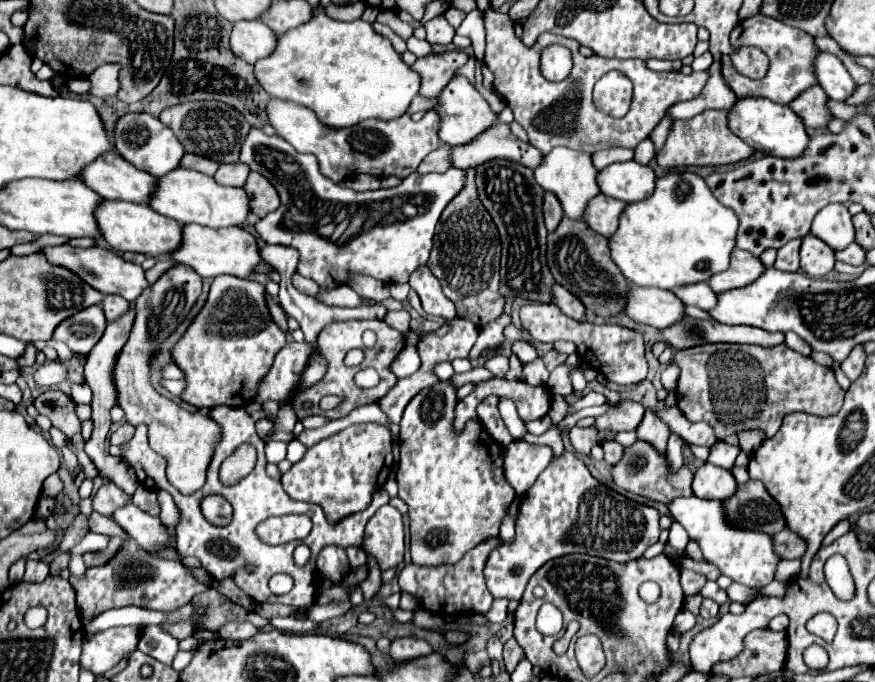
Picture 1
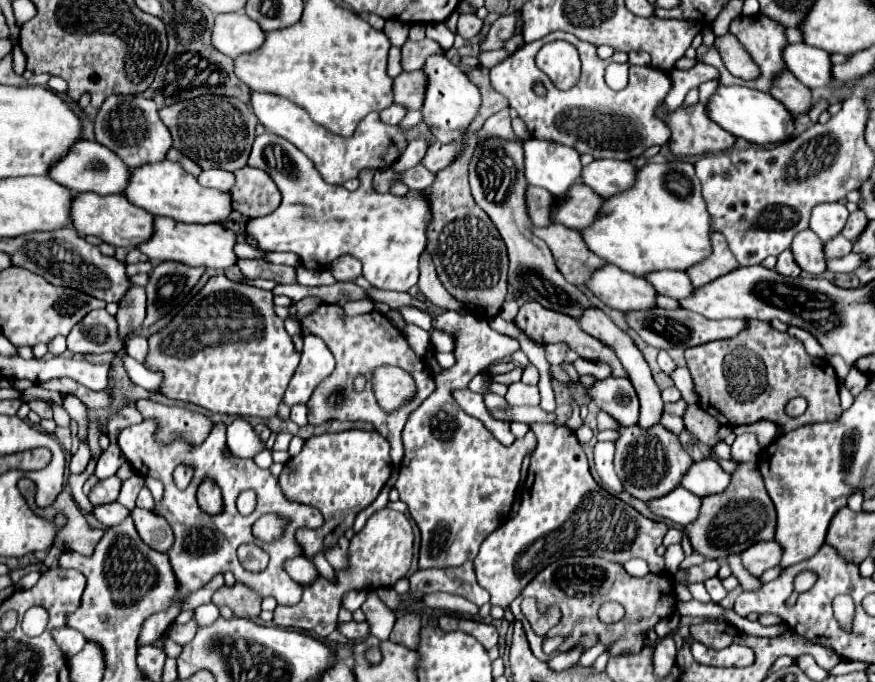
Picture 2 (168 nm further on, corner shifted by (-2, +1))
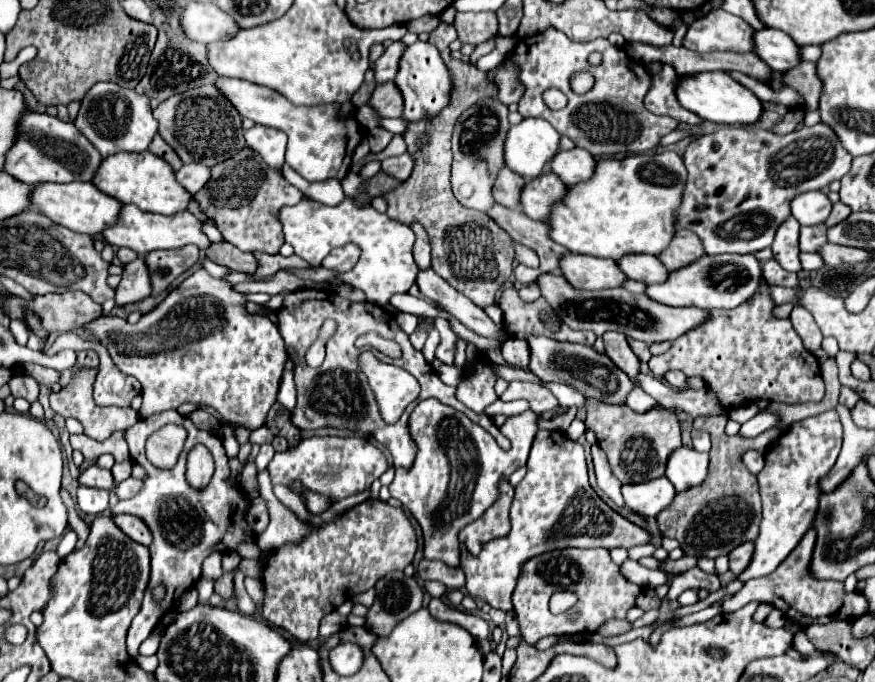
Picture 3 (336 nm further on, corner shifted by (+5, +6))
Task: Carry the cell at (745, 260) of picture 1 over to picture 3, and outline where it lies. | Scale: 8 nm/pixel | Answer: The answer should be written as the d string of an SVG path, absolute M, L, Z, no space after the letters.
M677 230L673 242L657 258L667 270L677 270L699 260L703 254L703 244L691 230Z

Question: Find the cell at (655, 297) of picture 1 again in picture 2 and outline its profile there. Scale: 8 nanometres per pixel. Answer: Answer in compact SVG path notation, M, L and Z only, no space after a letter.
M610 263L592 275L588 287L602 303L622 313L648 311L656 305L658 295L652 283L648 283L644 277L628 275Z

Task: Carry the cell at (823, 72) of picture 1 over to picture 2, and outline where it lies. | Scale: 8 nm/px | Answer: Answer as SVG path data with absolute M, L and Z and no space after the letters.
M806 43L800 45L788 45L784 49L784 61L788 65L788 69L810 89L816 87L828 87L832 83L832 61L830 61L830 53L820 51L818 47L808 47Z

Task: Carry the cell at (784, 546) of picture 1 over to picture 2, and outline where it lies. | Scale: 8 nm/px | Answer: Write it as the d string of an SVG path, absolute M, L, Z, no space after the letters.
M776 539L772 541L760 541L754 543L752 547L748 547L746 551L740 553L742 557L742 565L756 577L760 577L766 569L772 569L780 563L780 555L782 555L782 547L776 543Z

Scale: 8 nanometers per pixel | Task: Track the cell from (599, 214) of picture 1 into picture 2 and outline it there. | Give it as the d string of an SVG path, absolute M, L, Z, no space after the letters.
M576 183L564 199L556 201L552 219L570 229L584 231L584 227L590 227L596 221L596 215L600 215L602 203L604 199L596 195L588 185Z

